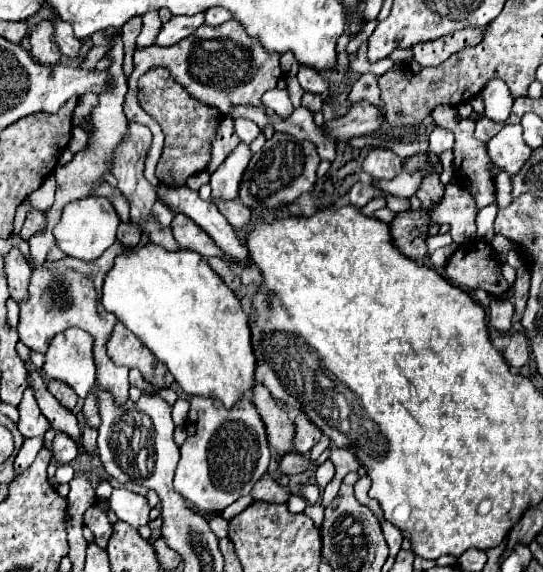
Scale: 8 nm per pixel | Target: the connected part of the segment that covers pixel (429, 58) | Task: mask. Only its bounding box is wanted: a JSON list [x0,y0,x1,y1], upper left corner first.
[411,28,485,66]

